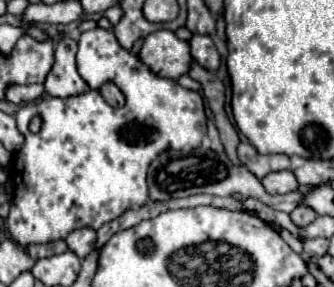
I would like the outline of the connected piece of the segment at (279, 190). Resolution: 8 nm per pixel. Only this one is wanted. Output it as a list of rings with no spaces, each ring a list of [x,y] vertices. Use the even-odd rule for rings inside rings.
[[[280,170],[280,172],[270,172],[264,180],[262,186],[266,188],[268,194],[288,194],[298,190],[296,176],[292,176],[292,170]]]

